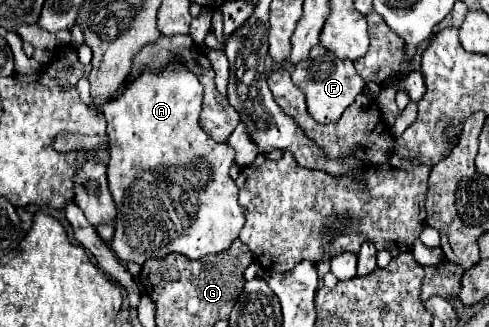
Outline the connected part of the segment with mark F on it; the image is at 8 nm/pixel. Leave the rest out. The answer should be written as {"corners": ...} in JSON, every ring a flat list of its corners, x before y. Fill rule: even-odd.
{"corners":[[316,44,308,58,298,62,292,70,292,80,294,84,306,94,306,104,308,112,312,114,314,120,318,122,336,122,340,120,342,112,354,102,354,98,364,90,366,82,358,76,354,62,352,60,340,60,334,52,324,48,322,44]]}

